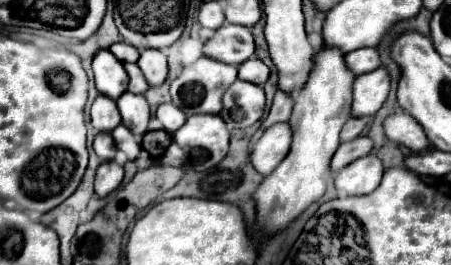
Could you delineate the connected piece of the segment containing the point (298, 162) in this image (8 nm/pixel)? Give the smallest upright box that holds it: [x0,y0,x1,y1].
[255,43,355,233]

